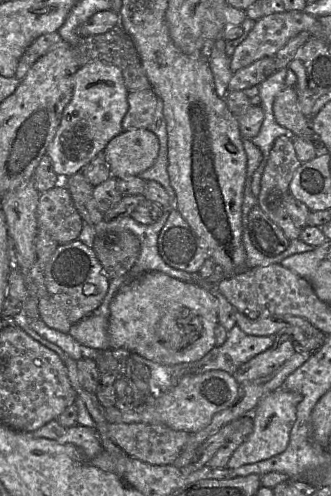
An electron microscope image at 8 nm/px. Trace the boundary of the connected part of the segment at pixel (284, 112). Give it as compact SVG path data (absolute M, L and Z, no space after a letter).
M287 86L276 96L273 103L273 114L276 122L288 129L293 136L312 139L315 143L311 120L304 116L298 107L295 87Z

